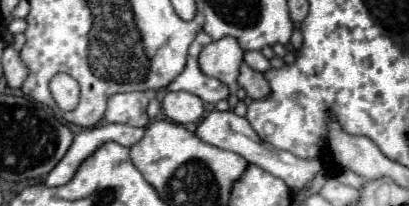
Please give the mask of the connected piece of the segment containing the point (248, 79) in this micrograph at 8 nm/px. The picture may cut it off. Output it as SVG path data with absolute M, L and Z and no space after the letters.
M246 63L240 67L238 85L244 87L248 97L252 97L252 99L266 99L266 97L270 97L270 83L268 83L268 79L262 73L250 69Z

